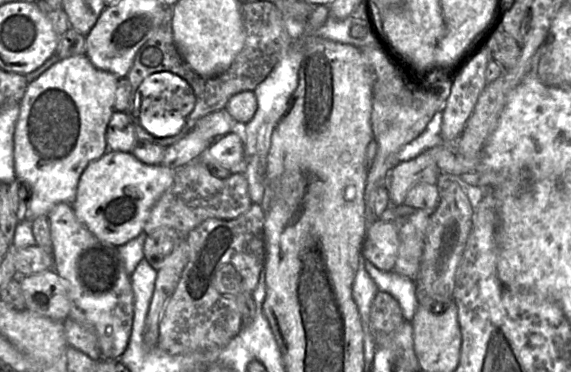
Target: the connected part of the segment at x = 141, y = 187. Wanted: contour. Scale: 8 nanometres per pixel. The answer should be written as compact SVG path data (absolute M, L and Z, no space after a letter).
M106 151L82 172L71 204L75 216L99 240L120 246L137 237L150 211L173 184L175 169L162 164L145 164L130 152Z

